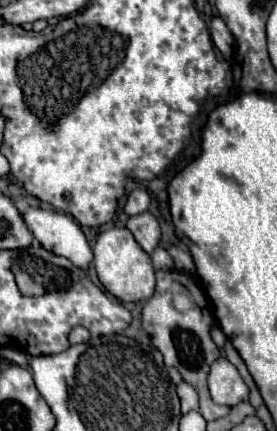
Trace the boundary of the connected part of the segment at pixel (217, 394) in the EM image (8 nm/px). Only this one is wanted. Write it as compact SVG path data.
M220 356L212 366L208 374L208 386L210 396L216 404L236 406L244 400L248 400L248 386L240 378L234 364L230 364L224 356Z

